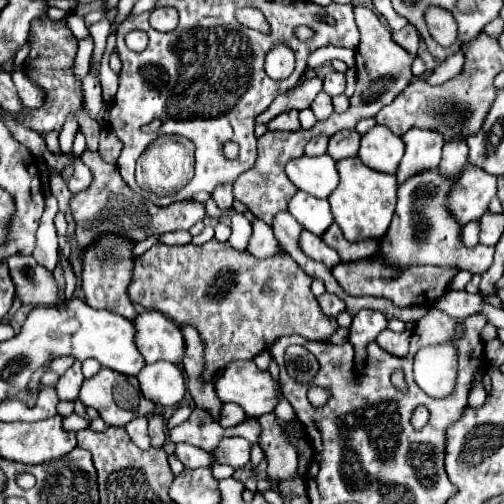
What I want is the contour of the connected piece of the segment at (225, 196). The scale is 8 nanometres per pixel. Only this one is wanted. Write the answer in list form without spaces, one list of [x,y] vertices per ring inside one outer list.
[[[223,185],[219,189],[215,189],[215,193],[211,195],[217,203],[219,209],[231,209],[231,203],[233,203],[233,187],[231,185]]]

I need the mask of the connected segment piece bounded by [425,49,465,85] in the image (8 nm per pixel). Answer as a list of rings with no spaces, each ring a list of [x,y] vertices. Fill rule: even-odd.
[[[459,49],[455,55],[451,55],[449,59],[445,59],[433,73],[429,73],[425,77],[425,81],[429,85],[441,85],[441,83],[453,79],[457,73],[461,73],[463,63],[465,63],[465,53],[463,53],[463,49]]]

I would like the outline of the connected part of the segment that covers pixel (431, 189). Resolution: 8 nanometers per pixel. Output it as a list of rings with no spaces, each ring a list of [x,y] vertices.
[[[423,169],[399,185],[399,201],[397,201],[395,217],[391,221],[389,231],[379,241],[379,249],[385,259],[385,265],[399,271],[413,265],[457,267],[479,275],[489,269],[495,249],[481,243],[477,243],[475,247],[467,247],[463,243],[461,237],[463,227],[447,209],[451,187],[453,181],[447,181],[447,177],[439,173],[439,169]]]

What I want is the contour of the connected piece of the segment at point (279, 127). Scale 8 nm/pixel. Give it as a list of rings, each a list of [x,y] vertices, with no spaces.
[[[291,109],[287,113],[281,113],[279,117],[275,117],[267,123],[269,131],[297,131],[299,127],[301,125],[299,125],[299,117],[297,117],[295,109]]]

